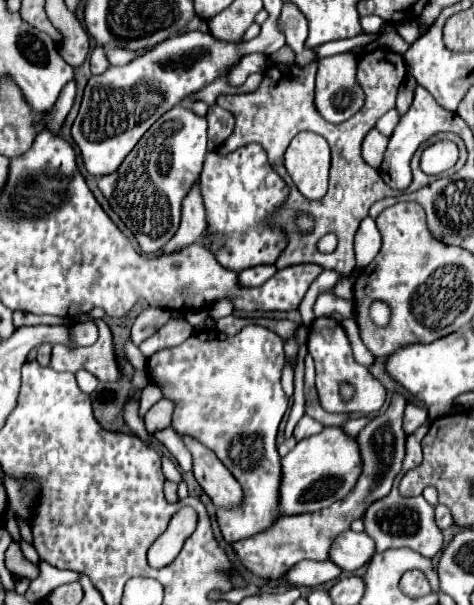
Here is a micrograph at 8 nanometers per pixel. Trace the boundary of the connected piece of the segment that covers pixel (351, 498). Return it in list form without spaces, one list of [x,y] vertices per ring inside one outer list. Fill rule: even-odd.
[[[394,395],[390,409],[382,417],[376,417],[374,421],[370,421],[358,433],[364,469],[362,469],[362,475],[360,475],[356,487],[350,491],[350,495],[346,499],[342,499],[340,503],[334,503],[332,507],[328,507],[324,511],[314,511],[312,515],[280,517],[280,523],[276,523],[276,527],[272,527],[272,531],[264,531],[250,539],[232,543],[232,549],[234,549],[236,557],[240,559],[240,563],[244,565],[244,569],[248,569],[250,573],[254,573],[262,579],[276,579],[302,559],[312,559],[312,561],[328,559],[328,549],[332,545],[332,539],[338,533],[346,531],[354,519],[360,519],[364,515],[368,503],[382,499],[392,489],[392,481],[400,473],[402,459],[406,455],[406,433],[402,429],[404,407],[406,407],[404,397]]]

